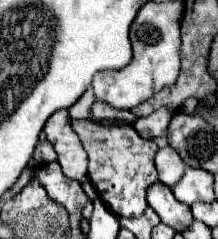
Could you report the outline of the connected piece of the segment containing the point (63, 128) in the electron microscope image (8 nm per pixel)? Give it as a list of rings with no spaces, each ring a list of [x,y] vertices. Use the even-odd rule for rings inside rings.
[[[68,110],[54,112],[48,118],[44,132],[46,132],[48,142],[54,146],[56,154],[58,154],[62,172],[68,178],[84,184],[88,180],[88,172],[86,172],[88,156],[86,156],[86,150],[82,150],[82,142],[78,138],[78,134],[70,126]]]

